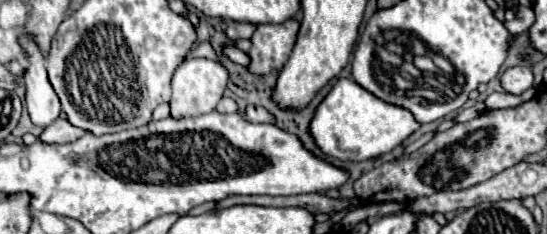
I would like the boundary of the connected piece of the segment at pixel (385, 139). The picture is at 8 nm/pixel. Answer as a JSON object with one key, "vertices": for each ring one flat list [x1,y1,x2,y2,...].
{"vertices":[[338,79,316,107,310,121,310,135,314,137,314,143,322,153,340,161,368,161,390,153,416,129,420,129,420,123,408,109,380,101,352,79]]}

